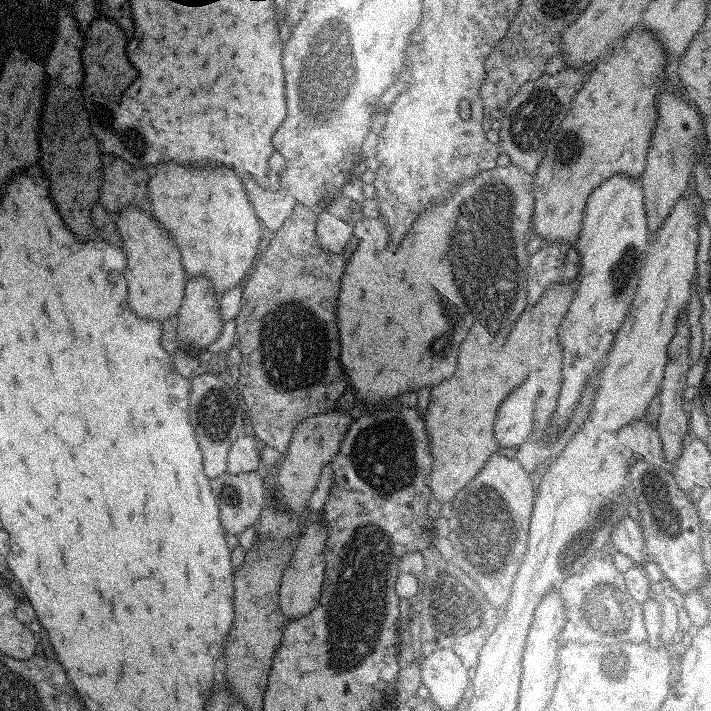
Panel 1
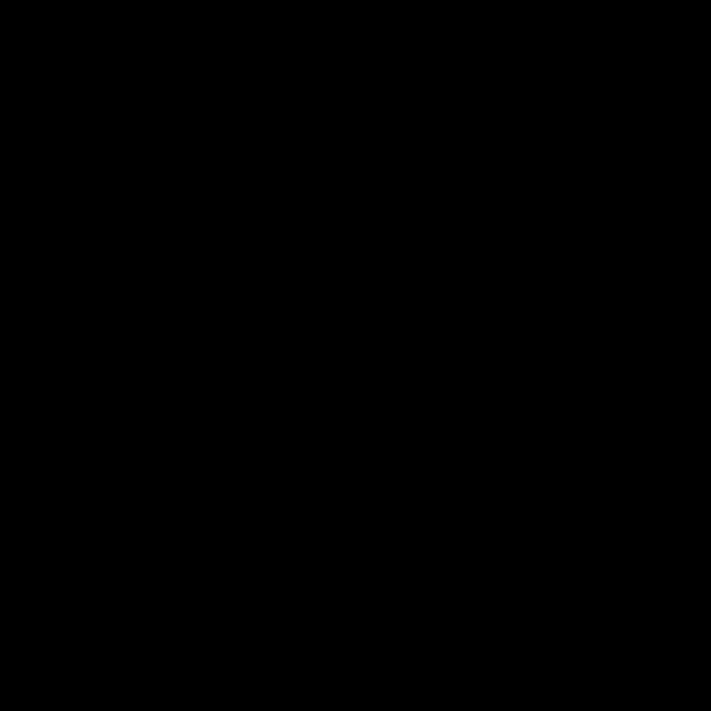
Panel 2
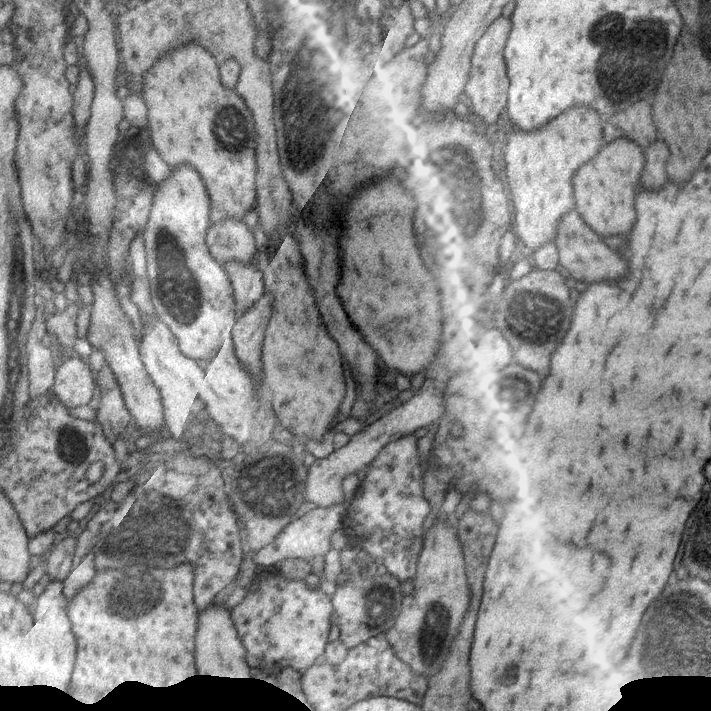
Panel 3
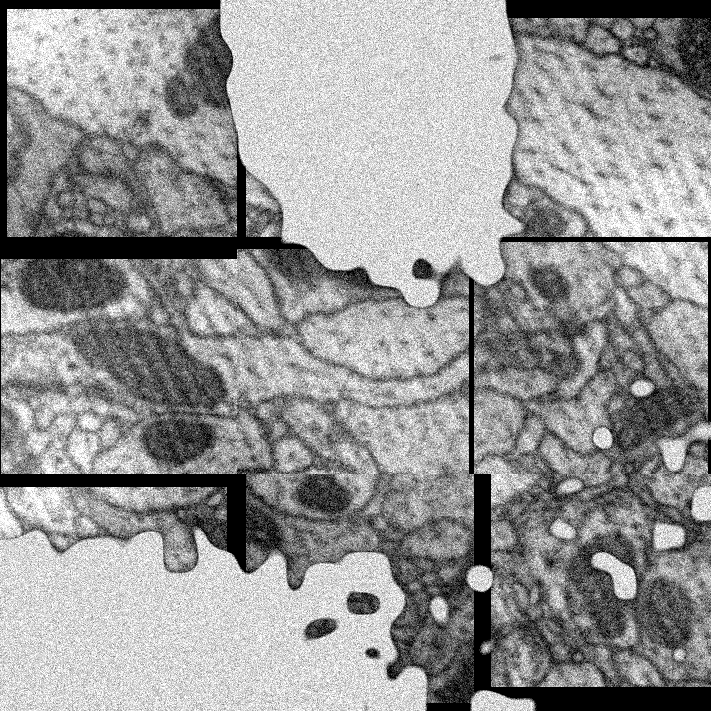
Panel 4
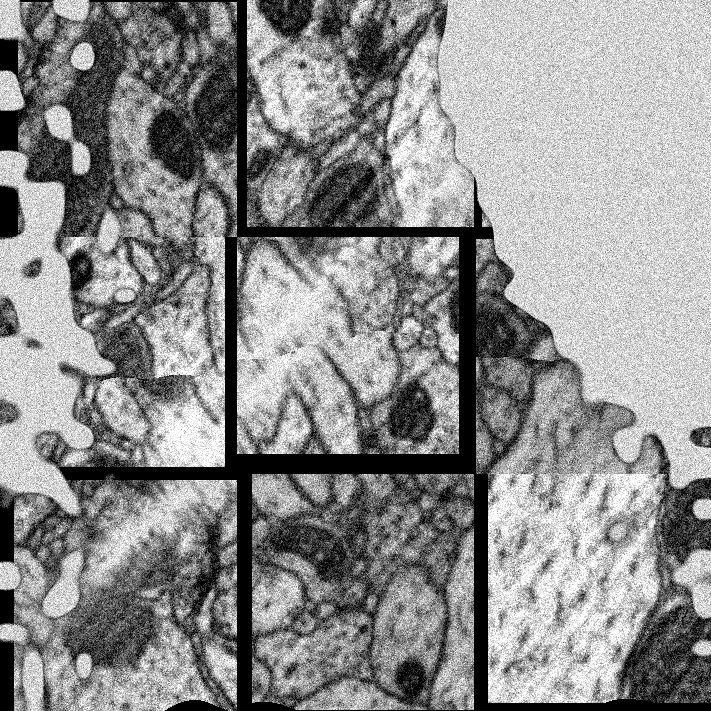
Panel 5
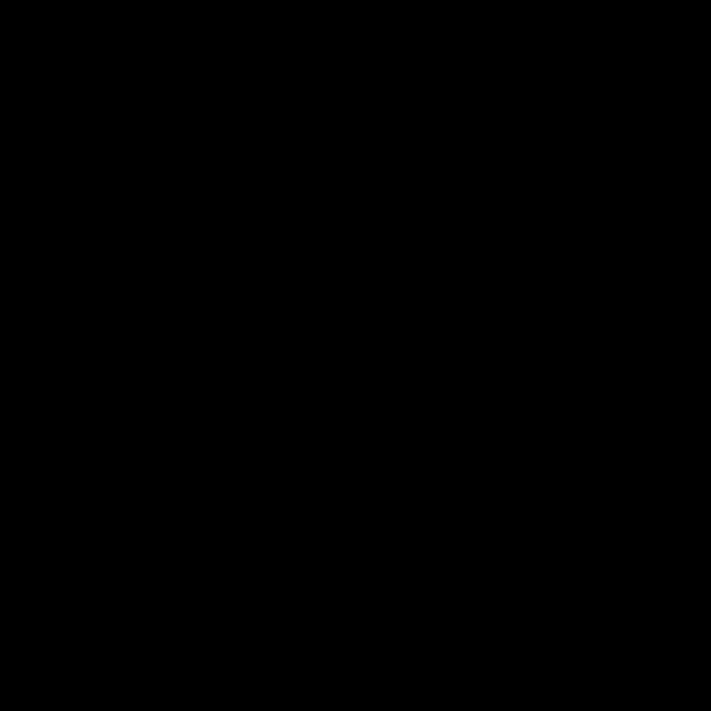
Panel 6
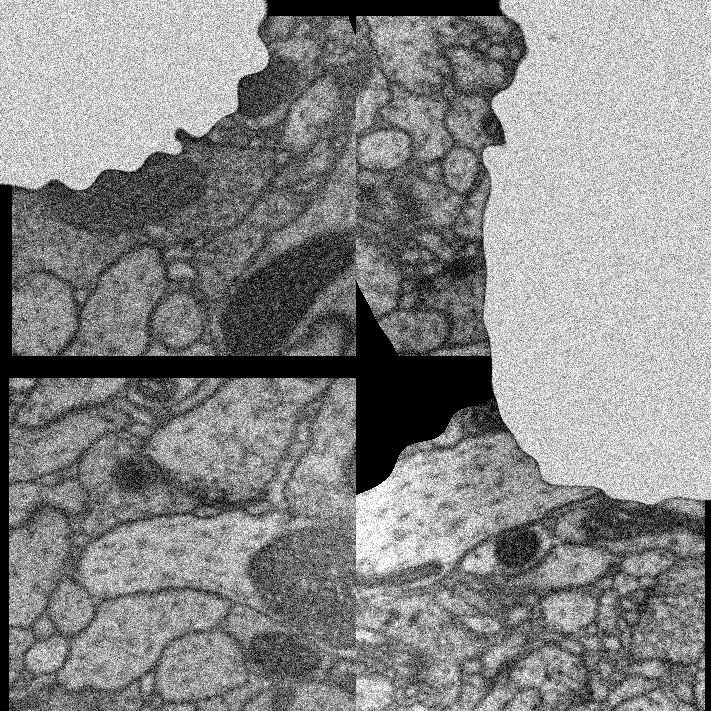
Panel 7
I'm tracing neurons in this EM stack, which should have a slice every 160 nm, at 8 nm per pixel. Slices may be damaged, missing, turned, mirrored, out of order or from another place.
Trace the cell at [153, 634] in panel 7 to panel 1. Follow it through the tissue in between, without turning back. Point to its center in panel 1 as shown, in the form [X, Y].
[214, 222]

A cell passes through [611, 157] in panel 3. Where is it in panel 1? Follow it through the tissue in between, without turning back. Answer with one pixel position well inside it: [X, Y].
[155, 273]

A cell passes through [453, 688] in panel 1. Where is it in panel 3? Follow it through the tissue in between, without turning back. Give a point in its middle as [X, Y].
[309, 536]

